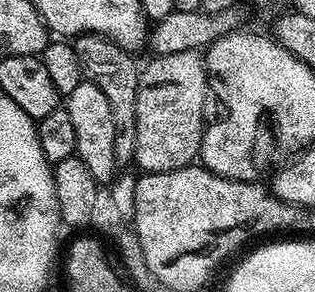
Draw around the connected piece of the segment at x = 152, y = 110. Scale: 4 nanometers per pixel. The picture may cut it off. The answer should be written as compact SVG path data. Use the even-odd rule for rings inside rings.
M184 50L184 54L168 54L167 56L154 56L151 64L141 69L138 74L138 89L136 90L136 146L134 147L134 164L142 167L143 173L148 172L171 172L181 168L191 167L199 159L202 146L202 111L206 108L206 84L208 88L208 73L203 53L198 50Z

